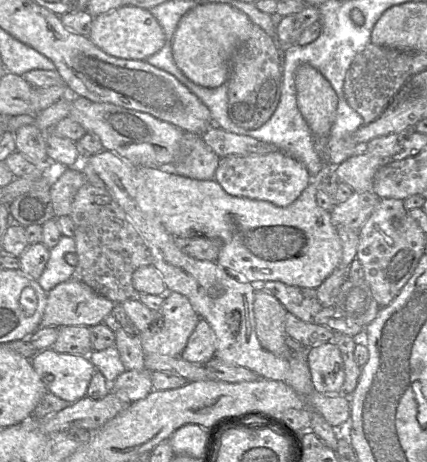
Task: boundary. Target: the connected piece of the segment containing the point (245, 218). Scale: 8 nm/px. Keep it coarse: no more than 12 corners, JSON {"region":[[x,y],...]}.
{"region":[[137,167],[174,237],[221,241],[248,282],[316,289],[339,265],[309,183],[289,206]]}

